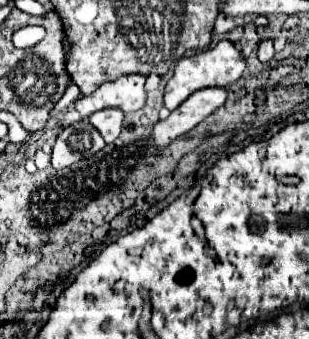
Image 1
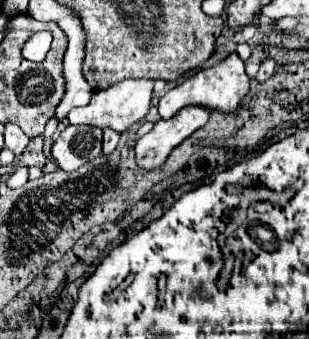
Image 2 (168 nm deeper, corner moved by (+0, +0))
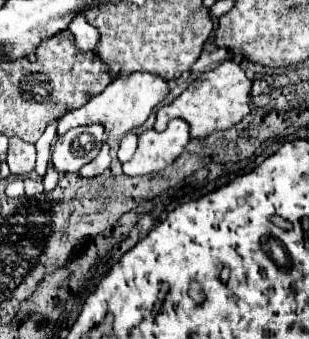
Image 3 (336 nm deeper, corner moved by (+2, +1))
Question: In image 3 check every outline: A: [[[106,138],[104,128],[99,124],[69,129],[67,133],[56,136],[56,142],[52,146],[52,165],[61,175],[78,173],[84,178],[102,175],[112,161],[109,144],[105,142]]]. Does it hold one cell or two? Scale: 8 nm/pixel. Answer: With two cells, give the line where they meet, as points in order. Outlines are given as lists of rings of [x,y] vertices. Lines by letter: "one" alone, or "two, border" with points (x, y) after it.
A: two, border (104, 141), (98, 153), (78, 172)

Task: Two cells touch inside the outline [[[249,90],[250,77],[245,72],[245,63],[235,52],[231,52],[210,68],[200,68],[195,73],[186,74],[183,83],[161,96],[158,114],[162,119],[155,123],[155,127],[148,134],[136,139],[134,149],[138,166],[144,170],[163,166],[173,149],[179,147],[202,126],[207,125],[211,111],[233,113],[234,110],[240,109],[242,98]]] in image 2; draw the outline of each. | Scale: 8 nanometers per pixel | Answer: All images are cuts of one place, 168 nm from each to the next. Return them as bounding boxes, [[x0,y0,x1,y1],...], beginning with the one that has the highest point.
[[158,52,250,120],[135,105,211,170]]

